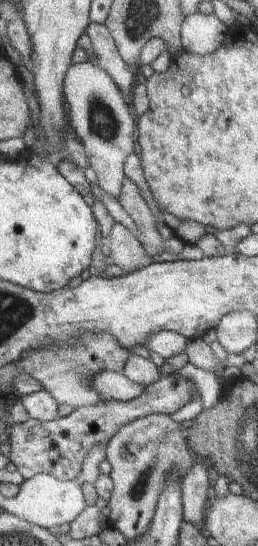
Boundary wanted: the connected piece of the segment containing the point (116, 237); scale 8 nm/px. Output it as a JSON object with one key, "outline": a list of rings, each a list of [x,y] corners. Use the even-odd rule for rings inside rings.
{"outline":[[[115,222],[107,241],[114,264],[125,271],[145,267],[148,252],[137,236],[124,224]]]}

